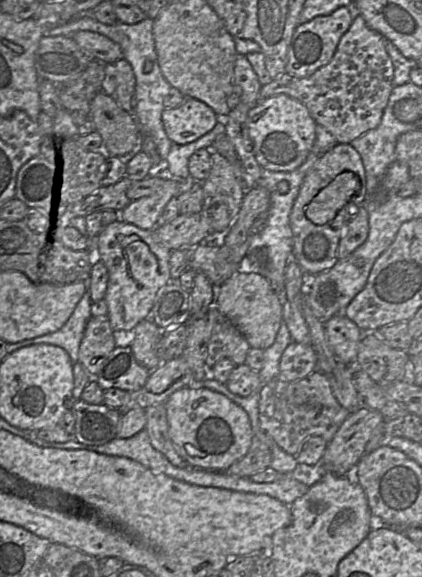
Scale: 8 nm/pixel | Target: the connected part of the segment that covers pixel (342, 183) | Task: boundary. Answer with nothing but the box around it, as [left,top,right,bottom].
[306,172,359,225]

